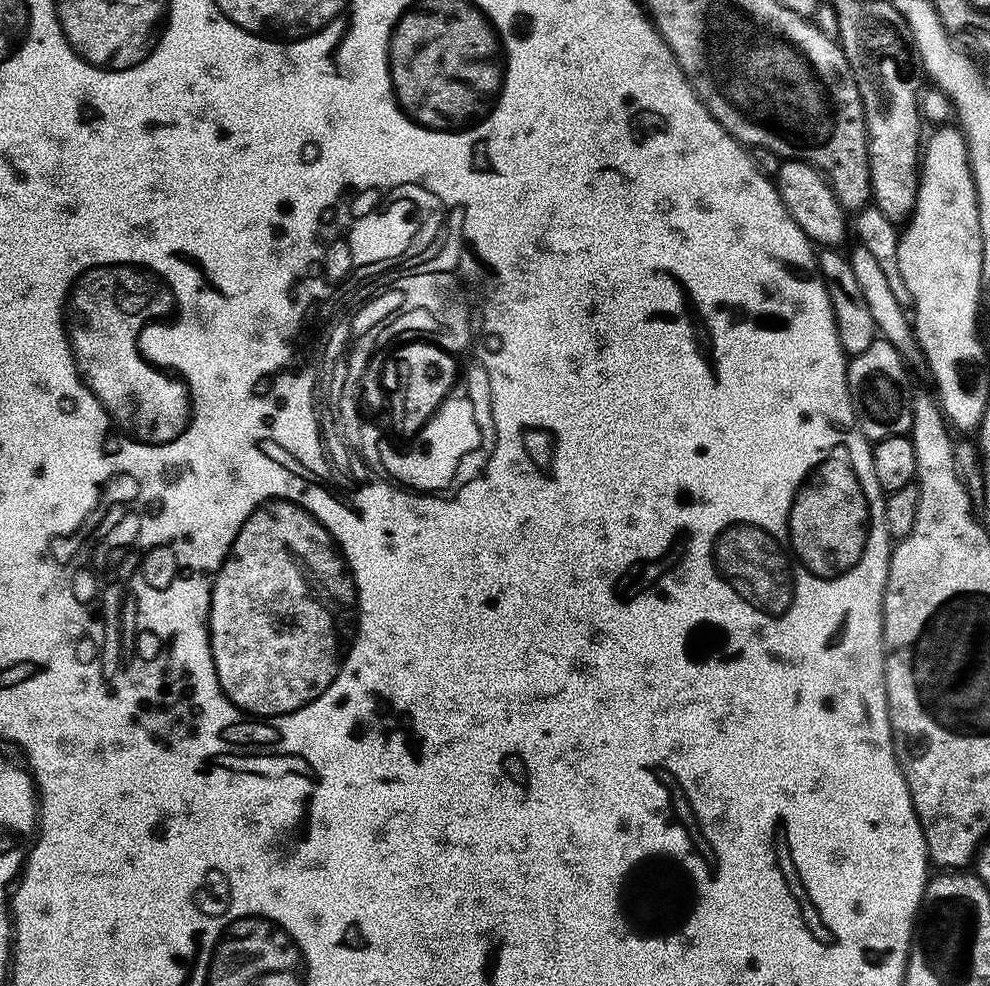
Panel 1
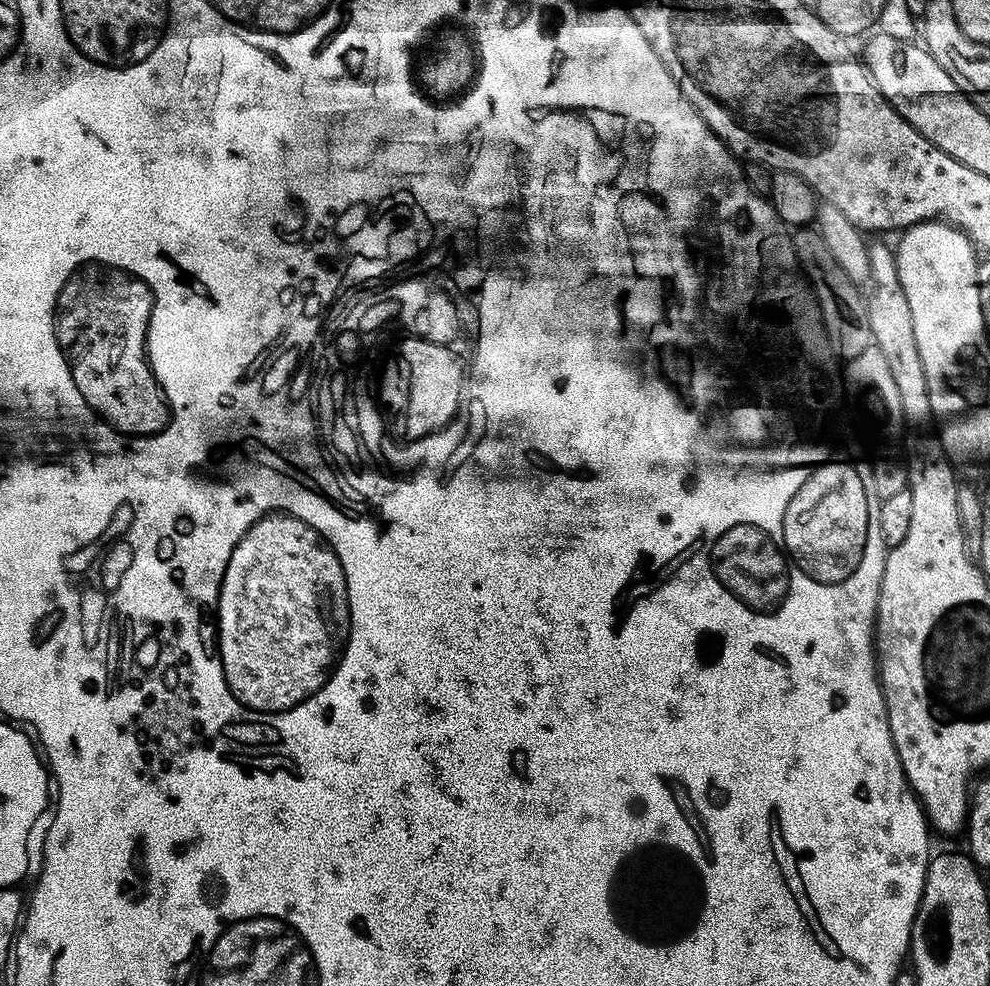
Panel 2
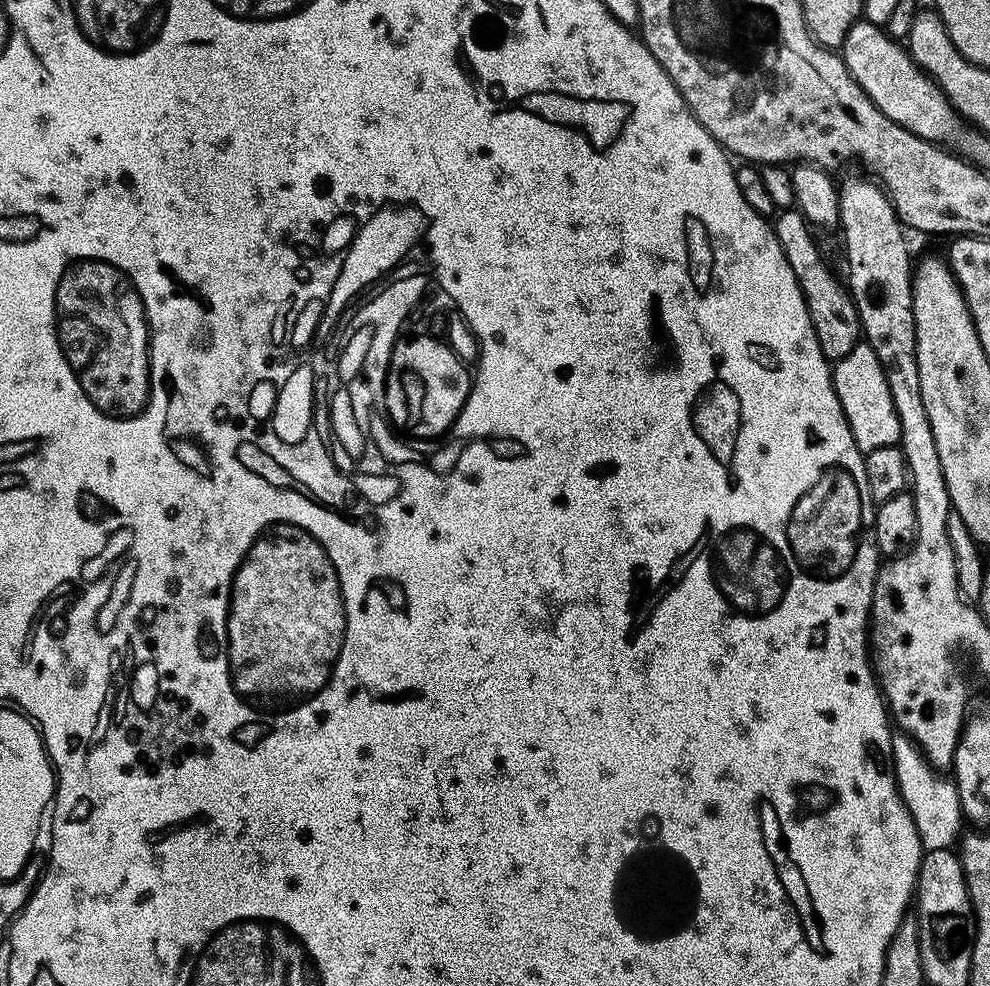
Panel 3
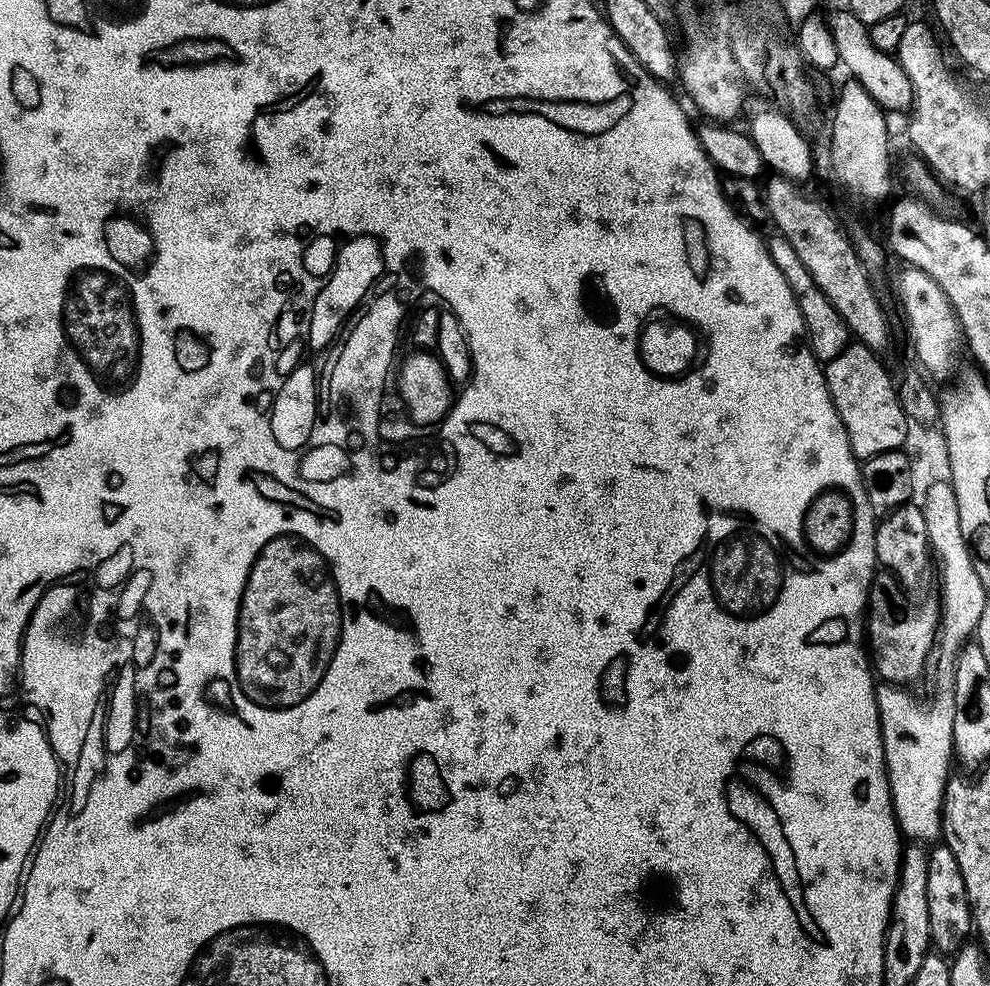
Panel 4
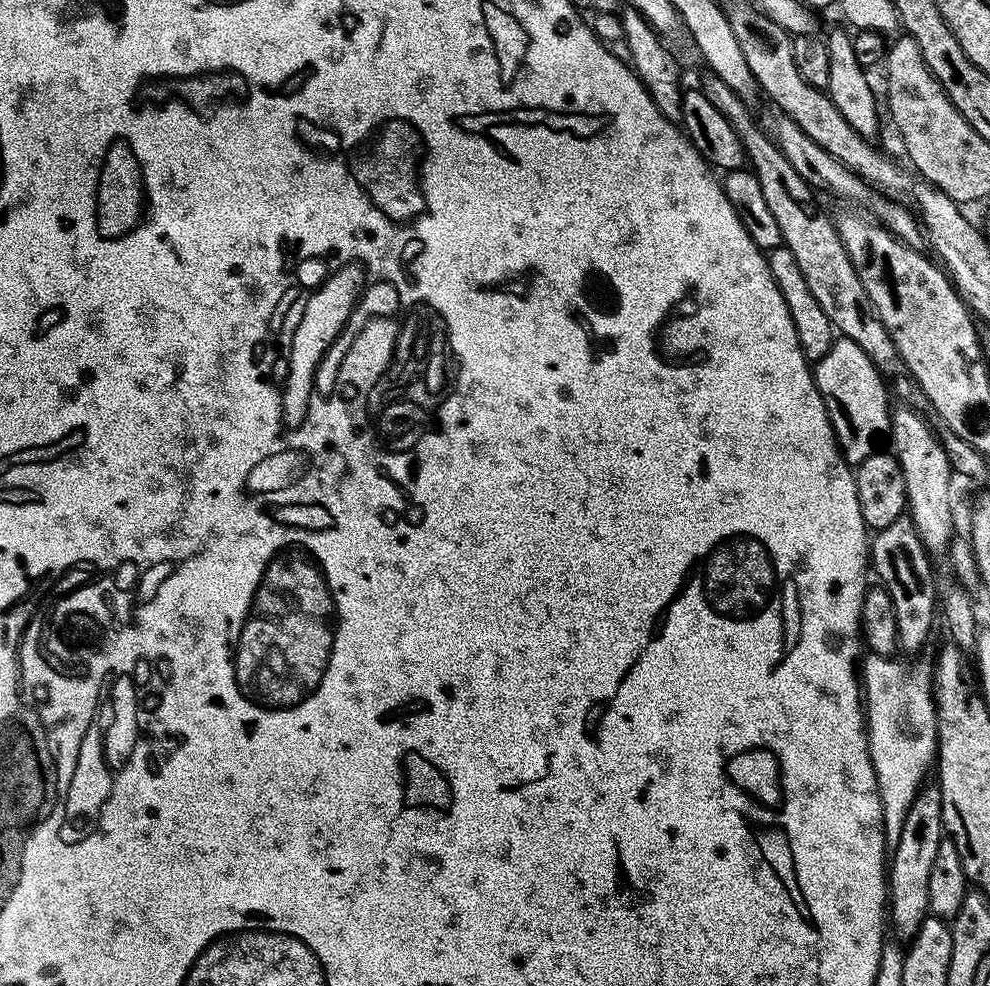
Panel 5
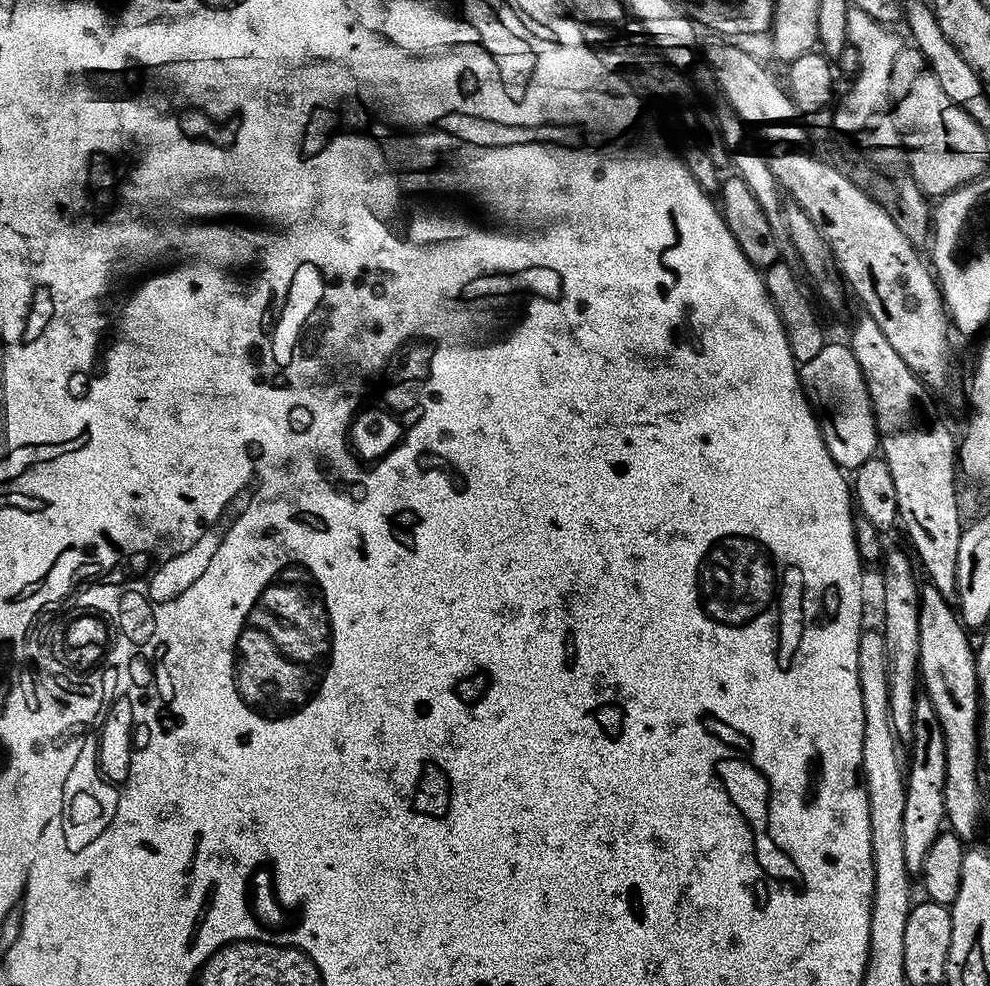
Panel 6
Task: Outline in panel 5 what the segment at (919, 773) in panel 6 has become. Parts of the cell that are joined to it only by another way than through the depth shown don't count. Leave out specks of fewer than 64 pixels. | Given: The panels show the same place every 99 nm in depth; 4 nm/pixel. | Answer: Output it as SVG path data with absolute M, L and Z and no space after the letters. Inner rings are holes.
M936 782L925 783L920 792L910 802L910 810L906 810L906 822L902 822L902 834L898 834L898 842L891 849L890 859L887 861L888 869L888 903L886 916L890 921L890 928L896 931L895 939L907 942L918 934L918 926L930 915L930 869L934 866L934 857L938 855L938 846L946 839L942 818L942 796Z

